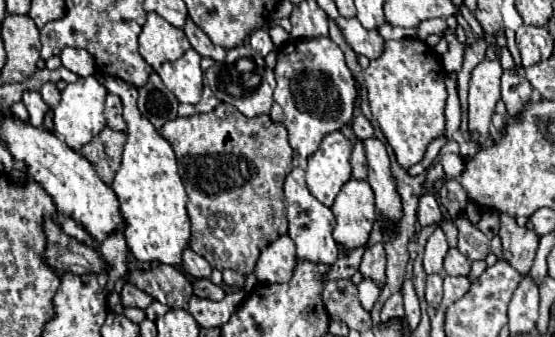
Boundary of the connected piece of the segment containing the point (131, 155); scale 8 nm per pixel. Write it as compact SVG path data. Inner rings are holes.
M97 73L97 79L101 81L101 85L105 85L107 93L117 95L123 101L127 141L121 169L117 171L111 187L119 197L121 213L127 221L127 229L123 233L129 251L141 263L159 261L167 265L179 265L181 253L189 241L189 215L185 209L187 193L177 171L177 157L173 153L173 147L169 145L169 141L165 141L165 137L157 133L149 119L141 117L141 111L137 109L137 87L121 81L119 77L101 73Z

